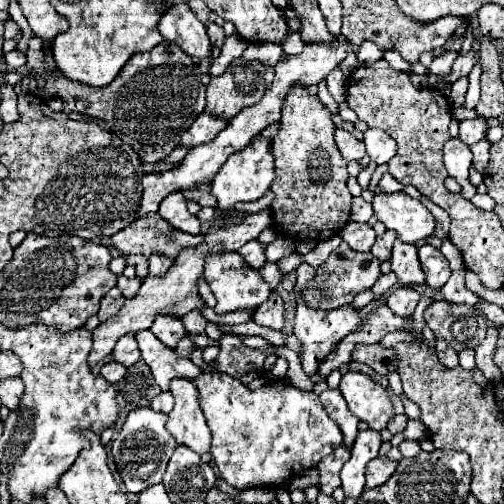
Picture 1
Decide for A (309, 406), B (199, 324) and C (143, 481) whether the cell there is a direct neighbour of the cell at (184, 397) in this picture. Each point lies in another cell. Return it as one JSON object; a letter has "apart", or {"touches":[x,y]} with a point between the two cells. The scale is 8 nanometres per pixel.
{"A":{"touches":[204,416]},"B":"apart","C":{"touches":[169,431]}}

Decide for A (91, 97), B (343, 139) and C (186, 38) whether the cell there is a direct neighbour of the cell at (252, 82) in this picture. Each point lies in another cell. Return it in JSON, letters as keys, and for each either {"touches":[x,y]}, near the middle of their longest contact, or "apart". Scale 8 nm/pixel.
{"A":{"touches":[205,95]},"B":"apart","C":"apart"}

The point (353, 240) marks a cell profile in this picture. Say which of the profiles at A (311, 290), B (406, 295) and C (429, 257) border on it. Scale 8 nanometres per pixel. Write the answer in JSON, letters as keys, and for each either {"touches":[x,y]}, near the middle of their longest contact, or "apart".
{"A":{"touches":[360,251]},"B":"apart","C":"apart"}

